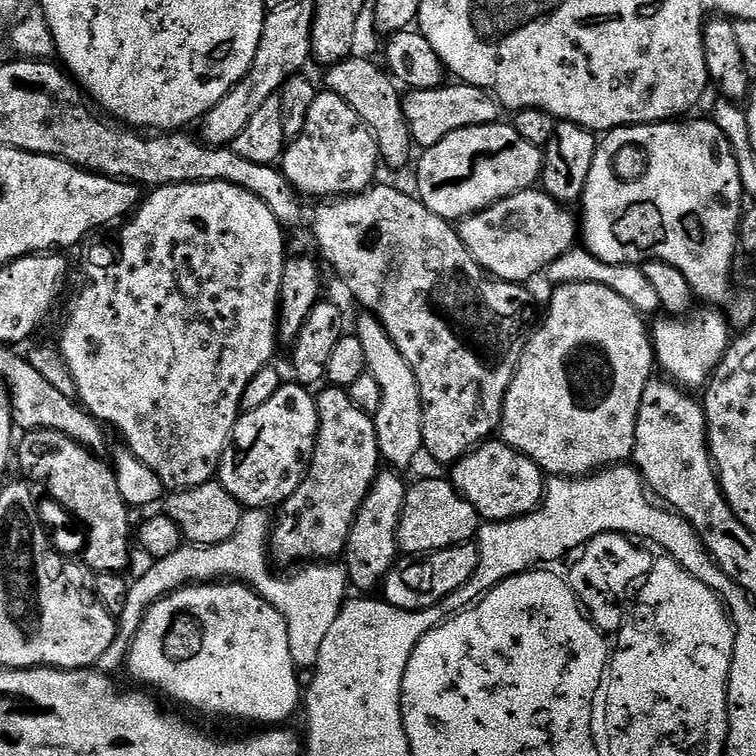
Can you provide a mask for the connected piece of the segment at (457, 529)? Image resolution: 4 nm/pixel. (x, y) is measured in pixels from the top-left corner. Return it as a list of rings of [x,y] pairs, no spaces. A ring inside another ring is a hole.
[[[451,479],[420,480],[409,487],[400,525],[396,531],[398,548],[404,554],[423,554],[446,550],[450,546],[466,544],[477,539],[481,519],[479,514],[460,496]]]

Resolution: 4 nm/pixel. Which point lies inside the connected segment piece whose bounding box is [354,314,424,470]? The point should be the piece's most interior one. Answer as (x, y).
(398, 419)

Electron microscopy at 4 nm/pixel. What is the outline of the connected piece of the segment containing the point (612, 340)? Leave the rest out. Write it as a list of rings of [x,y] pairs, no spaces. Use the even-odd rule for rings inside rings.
[[[578,282],[559,285],[553,292],[556,293],[548,300],[548,313],[545,314],[540,329],[538,324],[535,331],[529,335],[528,342],[524,345],[524,353],[520,355],[514,378],[504,395],[498,436],[505,444],[509,444],[514,450],[530,458],[549,477],[587,476],[599,469],[631,461],[634,450],[634,430],[638,422],[638,406],[642,402],[642,390],[646,390],[649,380],[653,379],[656,353],[652,350],[650,328],[645,317],[641,316],[638,310],[634,310],[634,306],[630,306],[630,302],[622,298],[622,294],[614,294],[610,286],[602,286],[594,282]]]

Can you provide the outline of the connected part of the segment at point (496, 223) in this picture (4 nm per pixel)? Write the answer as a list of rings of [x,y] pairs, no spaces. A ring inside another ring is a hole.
[[[539,187],[527,188],[524,192],[510,194],[490,207],[466,216],[459,221],[458,231],[466,250],[478,262],[478,266],[488,273],[489,277],[497,280],[508,280],[512,284],[524,284],[531,276],[543,273],[563,252],[568,252],[578,244],[578,220],[572,216],[567,207],[559,204],[554,197]]]

